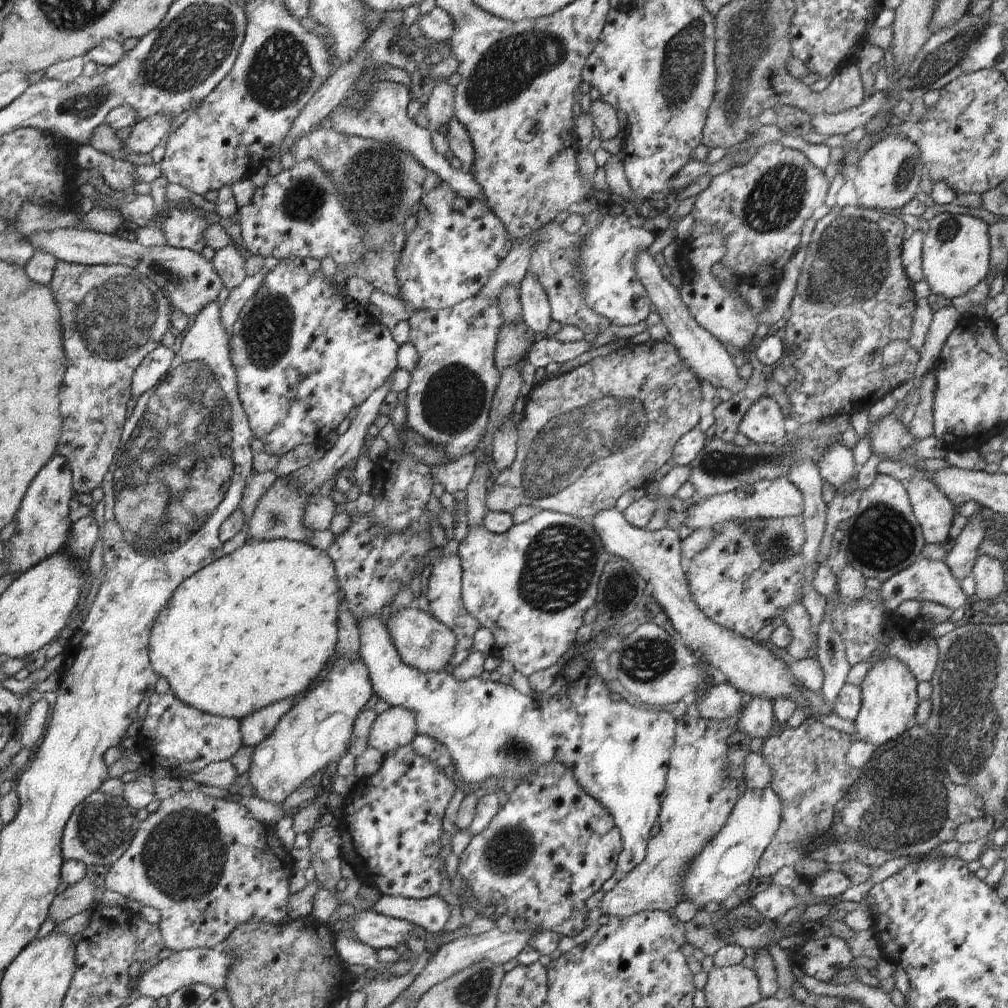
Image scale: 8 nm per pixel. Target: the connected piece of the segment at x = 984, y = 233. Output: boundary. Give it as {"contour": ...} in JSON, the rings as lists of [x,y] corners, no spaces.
{"contour":[[[951,213],[939,214],[926,222],[922,236],[922,272],[932,294],[954,300],[986,278],[991,250],[988,226],[978,217]]]}

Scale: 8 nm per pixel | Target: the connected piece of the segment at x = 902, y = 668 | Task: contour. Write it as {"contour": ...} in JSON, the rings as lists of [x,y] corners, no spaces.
{"contour":[[[898,658],[874,662],[860,684],[862,704],[854,721],[855,739],[881,747],[882,744],[896,740],[900,734],[904,734],[913,723],[918,704],[921,702],[916,691],[917,686],[918,682],[912,672]]]}

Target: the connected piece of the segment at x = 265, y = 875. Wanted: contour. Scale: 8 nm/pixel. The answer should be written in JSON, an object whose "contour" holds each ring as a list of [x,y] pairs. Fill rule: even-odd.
{"contour":[[[194,789],[190,792],[178,791],[174,796],[160,802],[158,810],[150,813],[146,820],[139,824],[130,846],[124,851],[123,856],[110,867],[106,876],[104,876],[104,882],[106,889],[126,896],[129,900],[136,900],[141,905],[158,910],[161,916],[158,925],[164,946],[170,950],[183,951],[196,948],[215,948],[222,944],[230,936],[230,933],[234,932],[234,929],[242,923],[280,924],[282,918],[288,915],[288,898],[291,895],[289,880],[294,868],[292,855],[285,849],[274,828],[269,829],[266,823],[256,820],[248,811],[248,808],[238,804],[233,797],[214,798]]]}

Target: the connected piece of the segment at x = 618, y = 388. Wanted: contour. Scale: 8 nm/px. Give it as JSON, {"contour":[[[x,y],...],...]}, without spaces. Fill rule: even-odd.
{"contour":[[[647,341],[644,344],[627,344],[603,357],[593,357],[593,360],[575,368],[562,372],[560,375],[550,376],[536,384],[526,396],[523,409],[524,418],[517,432],[517,455],[516,460],[508,470],[503,470],[495,479],[492,490],[486,494],[486,508],[488,511],[510,513],[522,504],[533,506],[536,511],[552,511],[575,516],[588,520],[594,518],[598,512],[615,507],[615,501],[625,492],[632,489],[644,488],[654,480],[656,470],[660,470],[670,458],[678,440],[687,432],[690,432],[700,422],[701,416],[698,407],[702,404],[703,396],[700,390],[701,380],[694,376],[690,368],[682,362],[682,357],[672,343],[662,341]]]}

